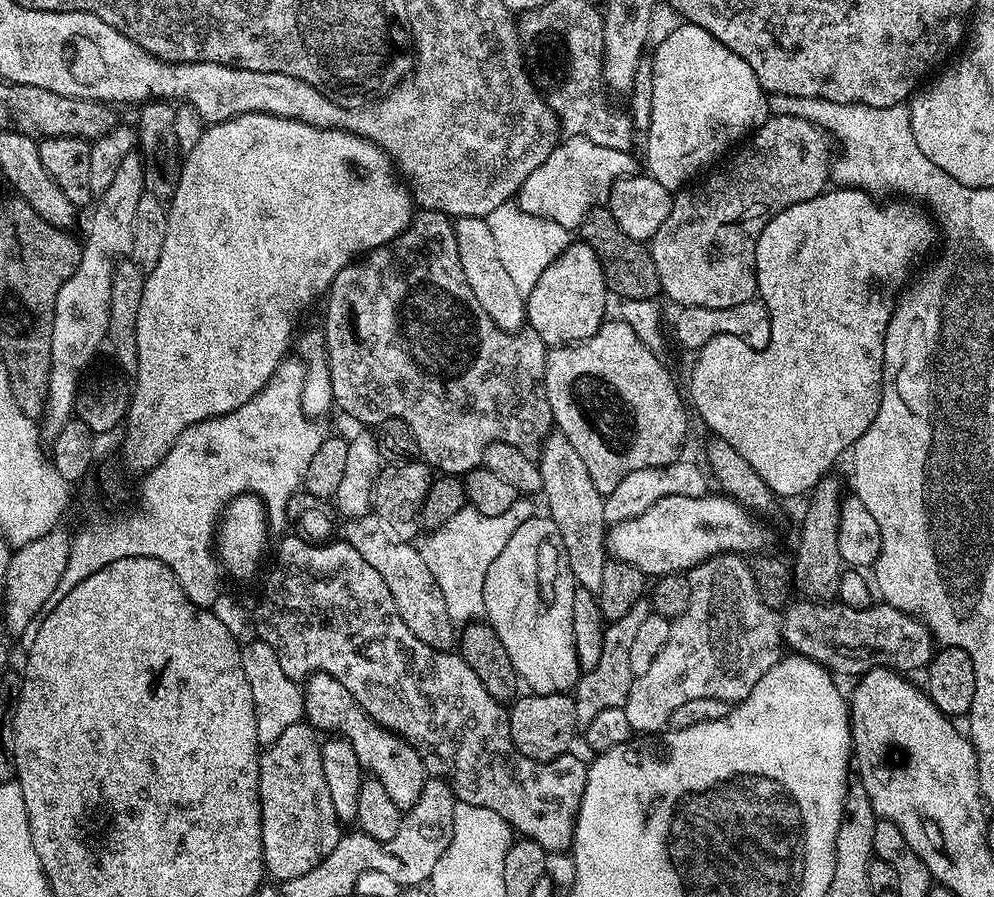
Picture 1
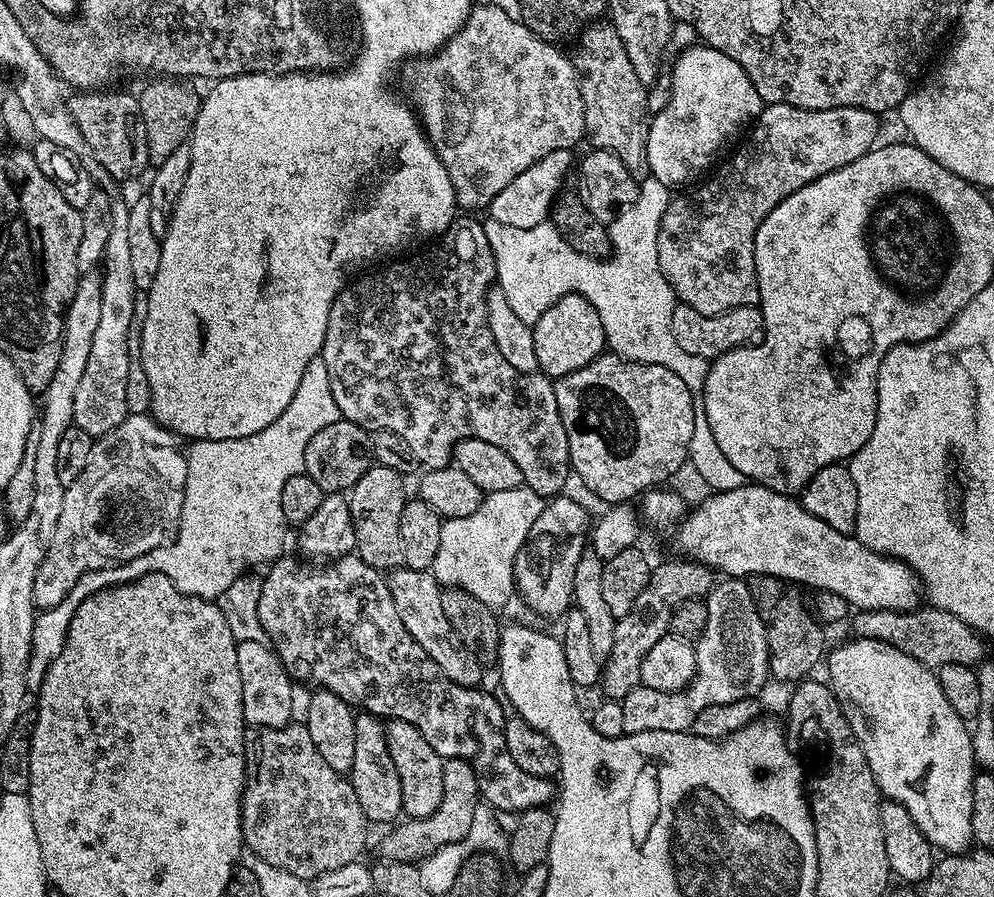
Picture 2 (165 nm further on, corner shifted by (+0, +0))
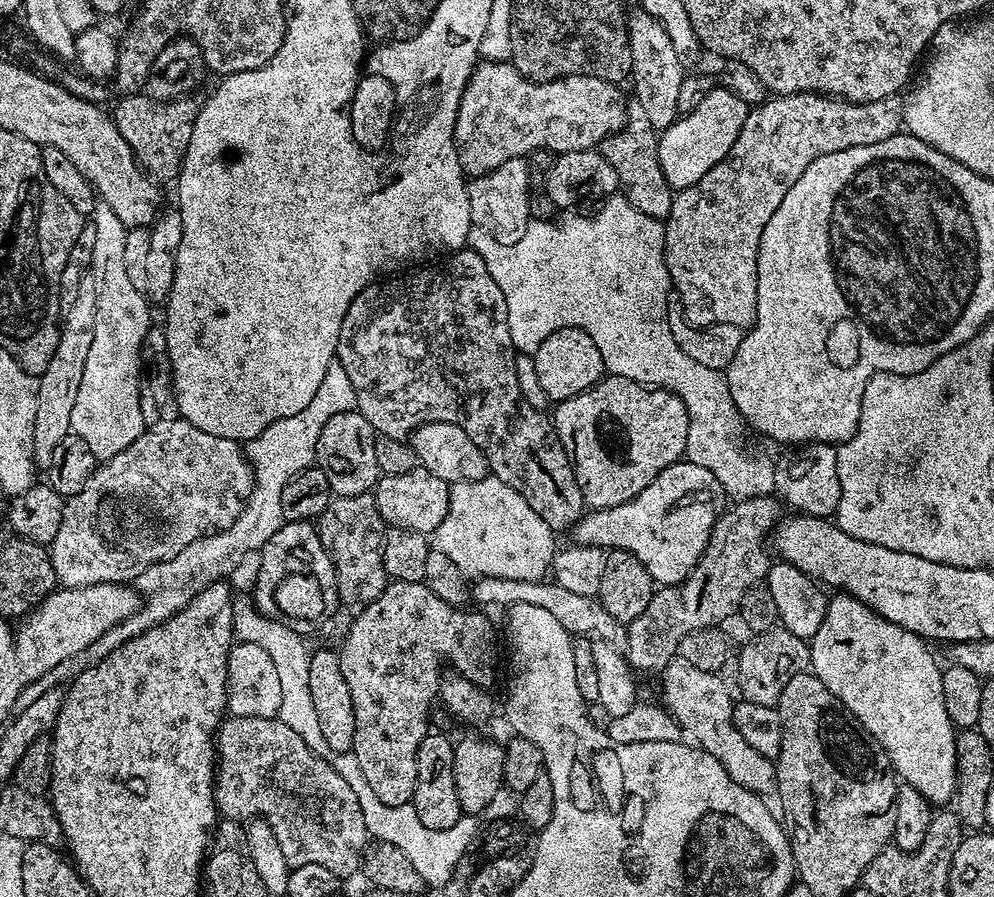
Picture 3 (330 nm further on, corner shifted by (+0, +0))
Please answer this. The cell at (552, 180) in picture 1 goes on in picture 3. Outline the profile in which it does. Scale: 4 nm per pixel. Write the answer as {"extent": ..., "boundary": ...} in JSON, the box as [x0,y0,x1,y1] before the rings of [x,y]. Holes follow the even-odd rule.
{"extent":[467,156,533,244],"boundary":[[[523,156],[510,158],[510,162],[502,162],[502,166],[481,176],[471,177],[467,181],[473,225],[479,231],[490,234],[490,238],[494,238],[500,244],[518,242],[518,238],[526,234],[526,226],[533,215],[532,204],[528,201],[528,187],[532,184],[528,163]]]}

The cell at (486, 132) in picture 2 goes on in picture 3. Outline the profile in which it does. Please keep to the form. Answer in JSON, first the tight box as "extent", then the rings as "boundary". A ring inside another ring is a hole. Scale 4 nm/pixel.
{"extent":[454,62,626,177],"boundary":[[[510,62],[477,63],[464,87],[454,126],[460,164],[469,177],[474,177],[502,166],[502,162],[510,162],[510,158],[531,157],[531,152],[540,152],[543,148],[549,148],[552,154],[596,148],[607,136],[619,132],[624,126],[626,96],[620,90],[609,80],[589,76],[563,76],[535,84]]]}

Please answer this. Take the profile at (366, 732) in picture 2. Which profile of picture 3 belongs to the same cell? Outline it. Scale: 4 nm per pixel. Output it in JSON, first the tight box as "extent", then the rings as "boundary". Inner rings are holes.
{"extent":[338,580,500,806],"boundary":[[[393,580],[374,598],[374,602],[363,605],[360,612],[352,620],[352,625],[348,628],[348,633],[344,636],[344,645],[338,648],[340,654],[340,665],[342,674],[346,678],[346,686],[350,686],[350,698],[354,701],[354,742],[352,743],[352,753],[358,758],[358,766],[362,770],[362,778],[366,778],[366,783],[370,785],[370,790],[374,790],[374,795],[378,802],[386,806],[402,806],[412,803],[412,795],[416,789],[416,779],[418,778],[418,746],[422,746],[422,738],[426,738],[430,731],[427,724],[428,711],[432,708],[432,699],[435,701],[440,694],[440,682],[442,671],[440,672],[440,660],[448,659],[453,664],[455,671],[466,677],[470,682],[477,684],[479,688],[491,689],[492,683],[496,680],[496,667],[500,664],[500,648],[496,645],[496,628],[480,612],[467,612],[469,609],[464,606],[447,604],[434,594],[422,582],[402,582]]]}

